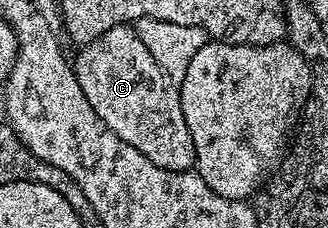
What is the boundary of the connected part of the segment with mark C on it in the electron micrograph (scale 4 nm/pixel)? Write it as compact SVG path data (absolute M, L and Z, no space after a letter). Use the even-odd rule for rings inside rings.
M132 25L112 26L107 32L76 51L73 71L87 96L87 104L95 108L99 120L127 140L131 148L139 148L151 164L168 170L188 170L195 162L195 148L187 120L181 107L181 92L155 64L155 56L147 52L147 44L139 40Z

